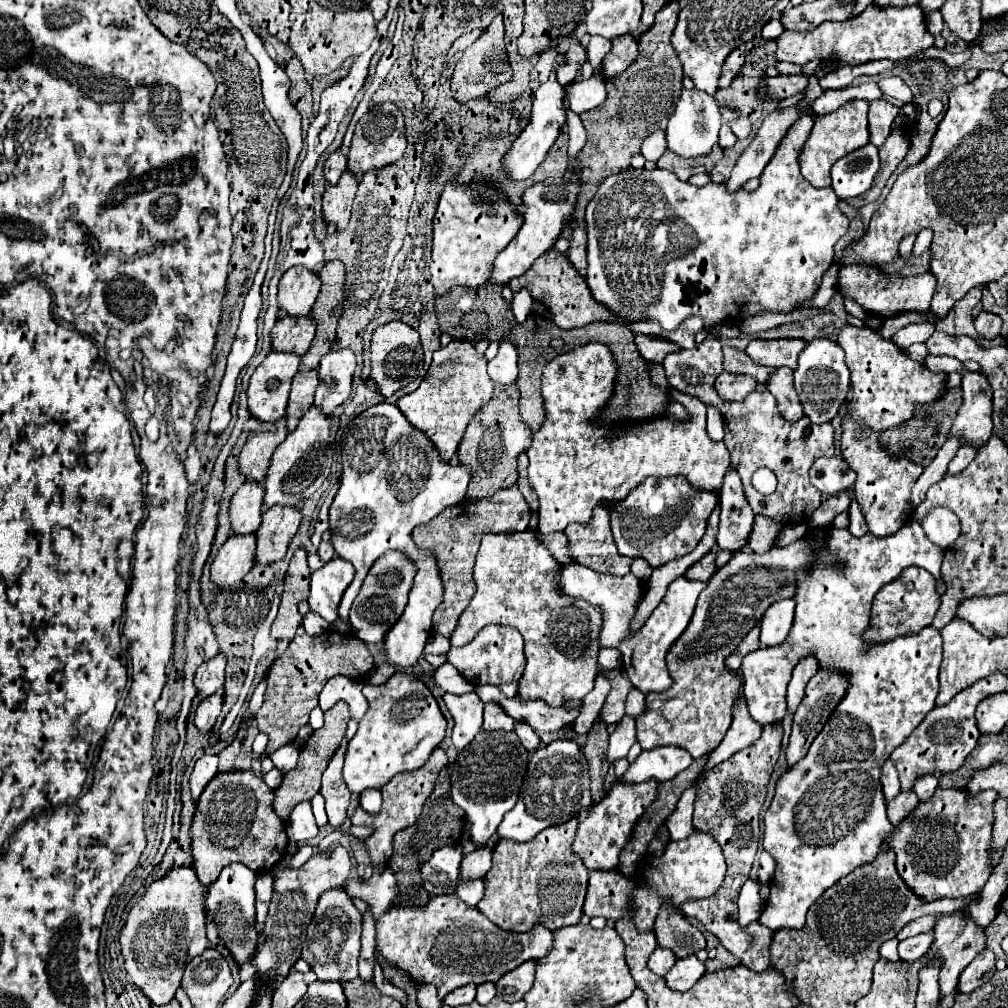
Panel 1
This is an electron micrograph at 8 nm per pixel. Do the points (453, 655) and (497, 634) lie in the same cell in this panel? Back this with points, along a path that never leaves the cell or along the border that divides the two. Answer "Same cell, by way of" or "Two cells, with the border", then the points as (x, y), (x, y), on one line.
Same cell, by way of (475, 646)

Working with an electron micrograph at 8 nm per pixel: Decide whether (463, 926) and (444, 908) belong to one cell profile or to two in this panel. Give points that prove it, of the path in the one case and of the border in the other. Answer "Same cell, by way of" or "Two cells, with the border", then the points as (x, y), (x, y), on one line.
Same cell, by way of (456, 914)

